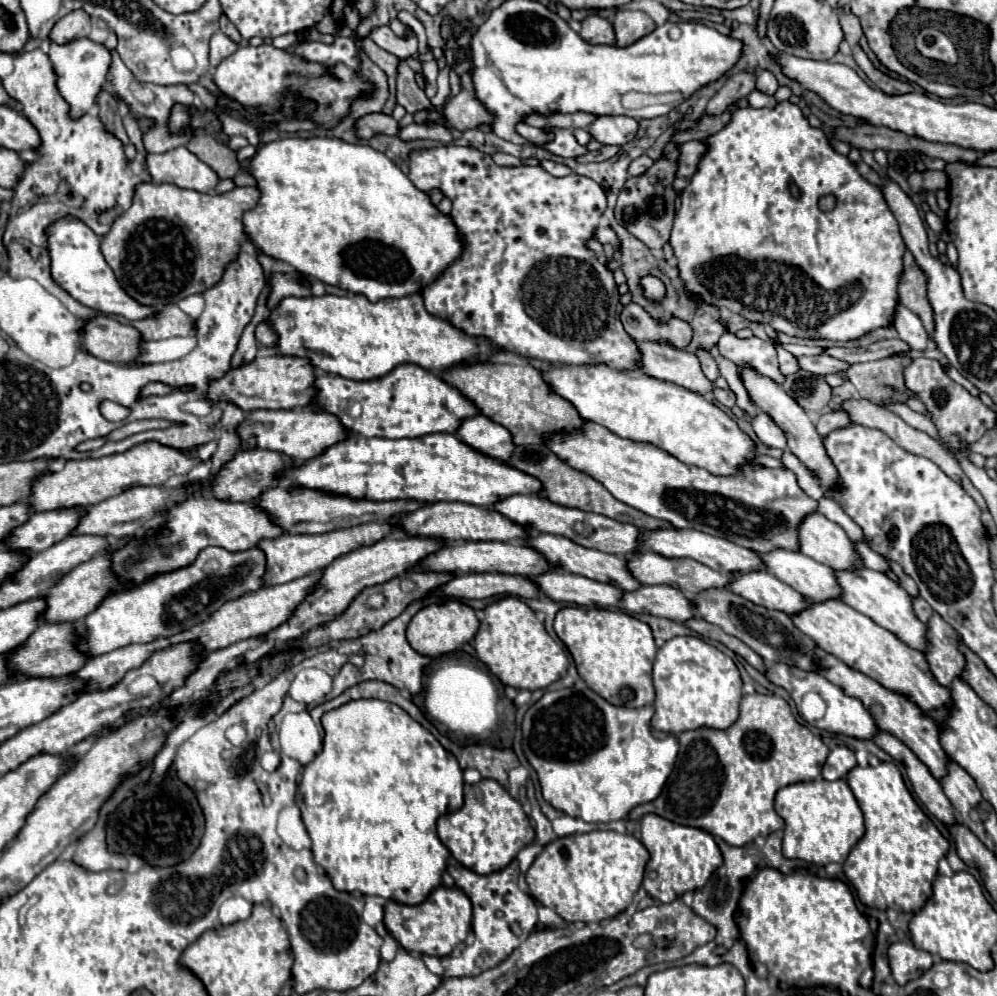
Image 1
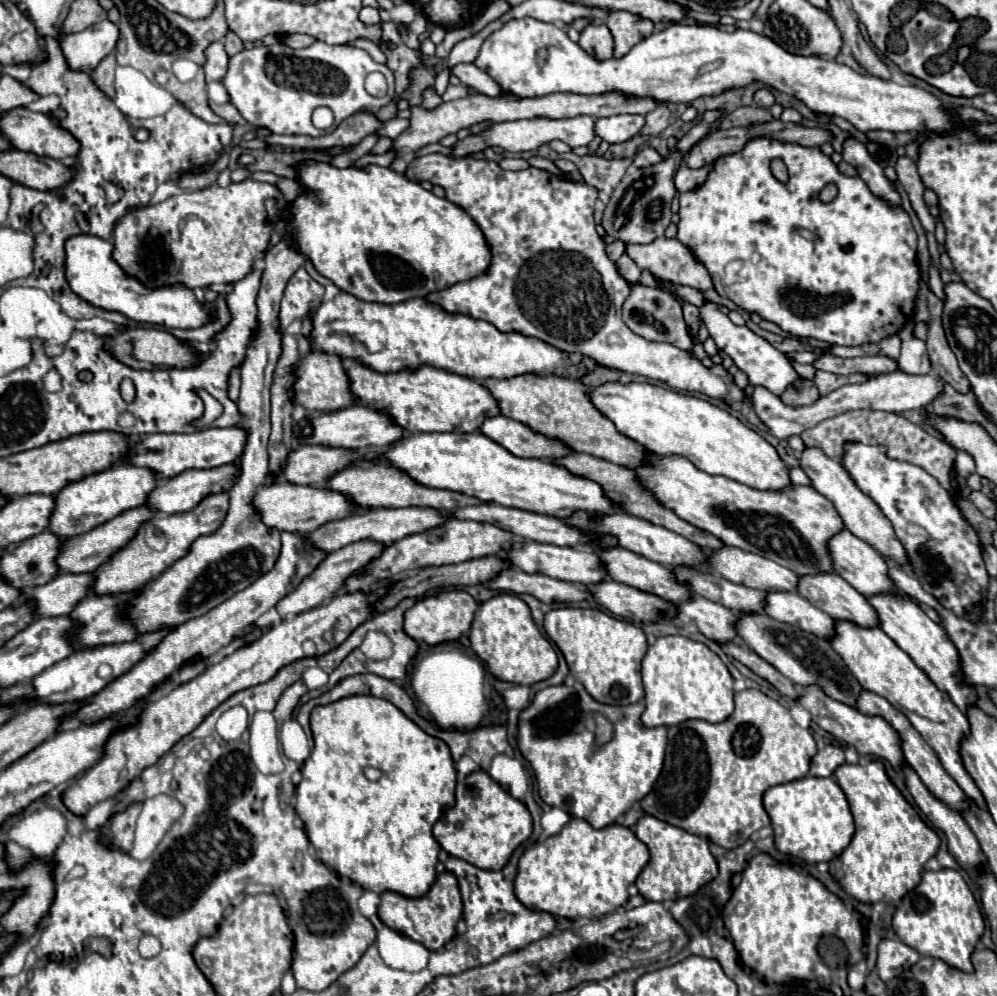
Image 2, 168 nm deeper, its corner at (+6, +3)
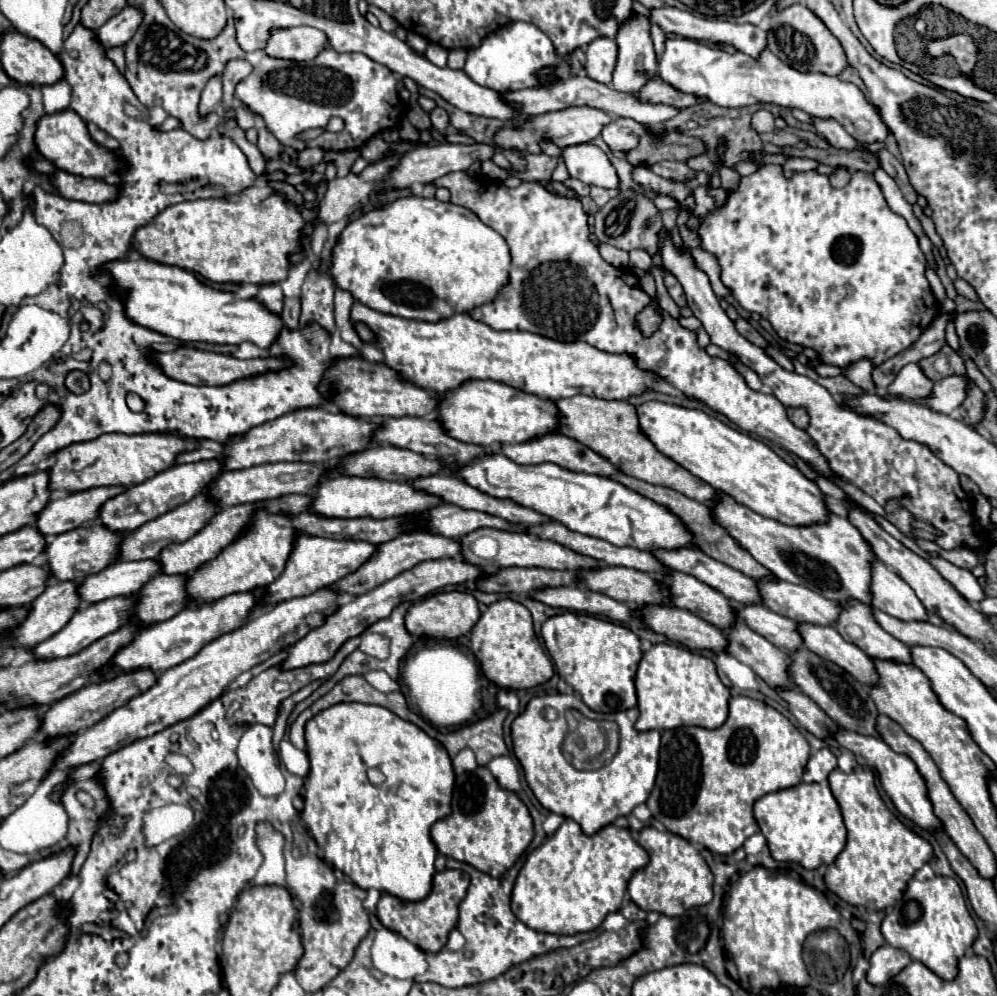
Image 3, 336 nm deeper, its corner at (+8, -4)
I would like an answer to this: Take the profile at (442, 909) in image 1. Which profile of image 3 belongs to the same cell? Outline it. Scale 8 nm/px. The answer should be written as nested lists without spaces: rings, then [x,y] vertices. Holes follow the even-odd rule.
[[[461,870],[437,872],[433,878],[433,890],[429,892],[427,898],[419,902],[407,902],[391,894],[381,894],[381,900],[377,904],[377,918],[385,928],[401,934],[411,944],[419,946],[423,952],[439,952],[447,944],[449,932],[457,926],[459,902],[465,898],[467,886],[469,886],[469,876]]]

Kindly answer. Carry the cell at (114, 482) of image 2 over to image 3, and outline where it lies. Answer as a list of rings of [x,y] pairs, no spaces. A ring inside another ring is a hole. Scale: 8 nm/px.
[[[209,460],[209,462],[199,462],[199,464],[181,464],[181,466],[173,466],[169,470],[163,470],[151,478],[147,478],[141,484],[133,484],[127,490],[123,490],[121,494],[105,500],[99,508],[99,522],[115,532],[115,534],[123,534],[129,530],[139,528],[139,524],[145,524],[147,520],[153,520],[157,516],[161,516],[163,512],[177,508],[179,504],[185,504],[187,500],[195,498],[197,494],[203,492],[203,488],[221,472],[221,464],[217,460]]]

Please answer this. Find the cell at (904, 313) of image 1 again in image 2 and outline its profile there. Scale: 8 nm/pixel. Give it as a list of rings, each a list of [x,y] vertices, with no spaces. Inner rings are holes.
[[[909,323],[899,333],[899,339],[901,339],[901,355],[897,359],[899,371],[903,371],[907,375],[931,373],[931,363],[929,363],[929,357],[927,357],[927,347],[925,347],[923,341],[919,341],[919,339],[915,339],[911,335],[911,329],[913,329],[913,323]]]

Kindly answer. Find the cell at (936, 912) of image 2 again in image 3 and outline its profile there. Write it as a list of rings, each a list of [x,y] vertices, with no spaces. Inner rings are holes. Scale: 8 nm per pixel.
[[[935,876],[923,882],[911,880],[901,906],[897,902],[885,916],[881,932],[891,946],[903,948],[913,960],[923,962],[943,980],[955,980],[959,958],[977,938],[977,926],[967,910],[963,892],[957,880],[947,876]]]

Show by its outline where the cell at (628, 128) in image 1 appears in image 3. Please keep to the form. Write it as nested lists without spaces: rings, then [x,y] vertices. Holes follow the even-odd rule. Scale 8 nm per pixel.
[[[615,118],[611,124],[603,126],[601,136],[611,150],[631,150],[637,146],[639,136],[647,130],[645,124],[639,124],[631,118]]]

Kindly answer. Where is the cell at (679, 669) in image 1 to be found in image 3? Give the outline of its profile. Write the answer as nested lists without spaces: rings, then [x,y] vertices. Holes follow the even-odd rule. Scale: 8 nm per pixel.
[[[655,644],[639,662],[635,686],[641,712],[635,724],[637,730],[669,730],[679,726],[719,728],[727,720],[731,692],[719,680],[715,664],[703,654],[695,654],[675,644]]]

